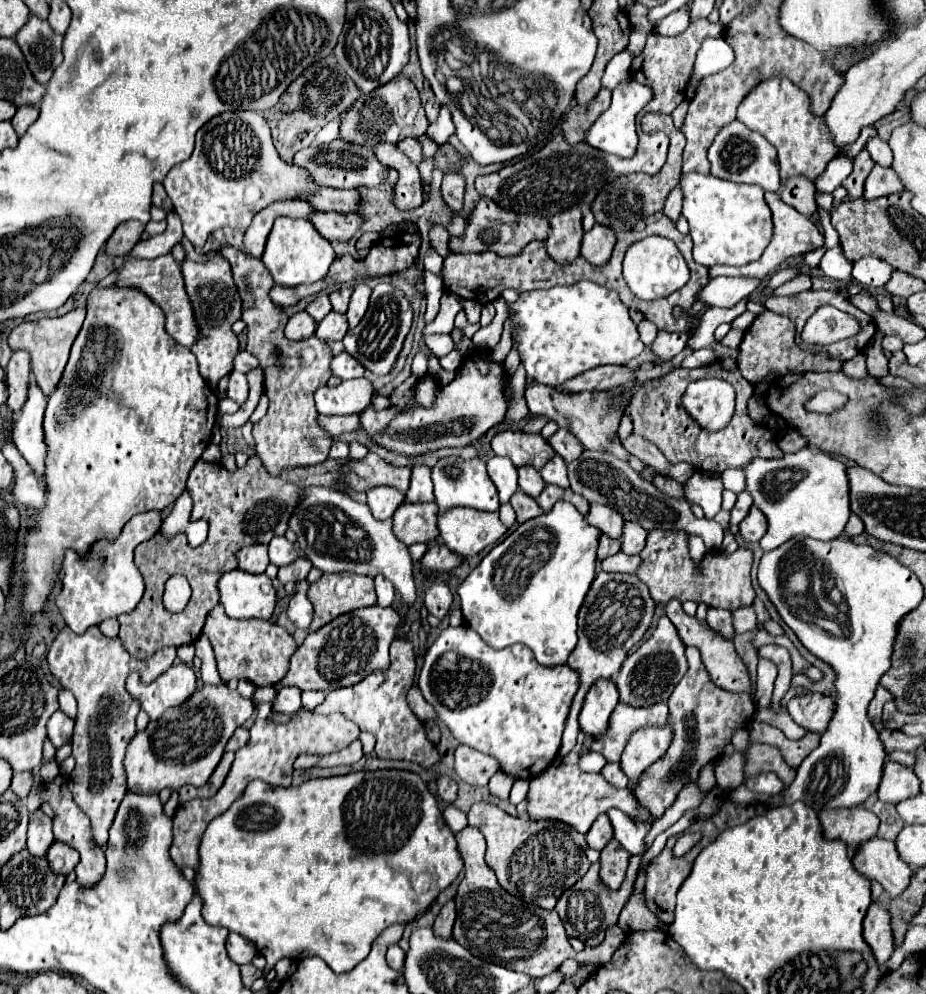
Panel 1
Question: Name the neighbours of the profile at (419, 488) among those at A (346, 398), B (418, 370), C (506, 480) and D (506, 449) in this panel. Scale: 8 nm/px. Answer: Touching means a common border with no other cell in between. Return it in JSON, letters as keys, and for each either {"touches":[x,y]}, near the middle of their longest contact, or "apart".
{"A":"apart","B":"apart","C":"apart","D":"apart"}

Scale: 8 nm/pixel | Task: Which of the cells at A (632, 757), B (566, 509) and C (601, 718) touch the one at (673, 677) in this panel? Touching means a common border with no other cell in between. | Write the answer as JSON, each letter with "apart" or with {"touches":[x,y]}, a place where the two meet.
{"A":"apart","B":"apart","C":{"touches":[617,689]}}

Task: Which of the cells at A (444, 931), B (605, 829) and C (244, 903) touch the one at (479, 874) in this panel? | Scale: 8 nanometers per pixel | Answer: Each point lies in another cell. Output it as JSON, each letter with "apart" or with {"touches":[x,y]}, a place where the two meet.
{"A":{"touches":[455,918]},"B":"apart","C":{"touches":[459,851]}}

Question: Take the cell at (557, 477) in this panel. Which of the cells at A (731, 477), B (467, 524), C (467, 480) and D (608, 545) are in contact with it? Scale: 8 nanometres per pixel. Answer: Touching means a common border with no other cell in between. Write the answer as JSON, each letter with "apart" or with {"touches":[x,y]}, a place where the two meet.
{"A":"apart","B":"apart","C":"apart","D":"apart"}

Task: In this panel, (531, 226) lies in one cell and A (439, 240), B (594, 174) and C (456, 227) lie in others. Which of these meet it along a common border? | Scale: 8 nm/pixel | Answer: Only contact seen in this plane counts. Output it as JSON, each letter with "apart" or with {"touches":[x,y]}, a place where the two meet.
{"A":{"touches":[449,245]},"B":{"touches":[511,210]},"C":{"touches":[463,234]}}

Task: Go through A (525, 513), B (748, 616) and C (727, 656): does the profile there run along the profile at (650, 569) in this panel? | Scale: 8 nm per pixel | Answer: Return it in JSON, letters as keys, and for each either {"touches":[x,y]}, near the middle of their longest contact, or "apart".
{"A":"apart","B":{"touches":[742,606]},"C":{"touches":[675,599]}}

